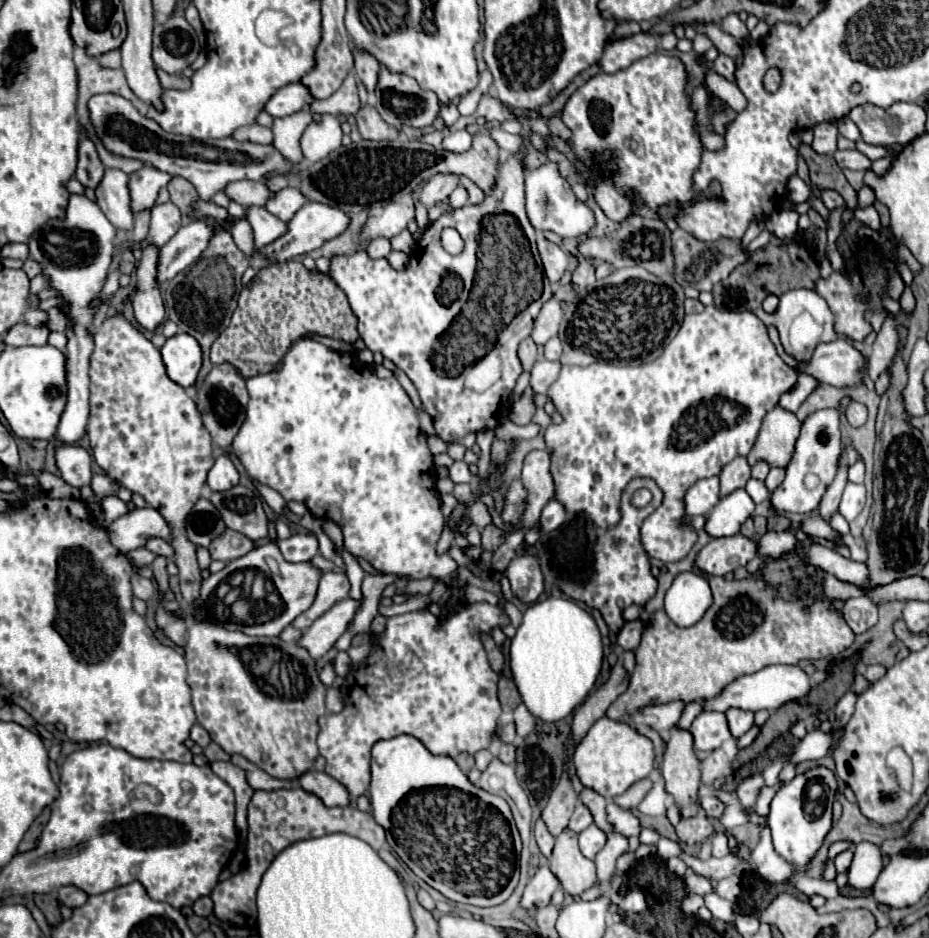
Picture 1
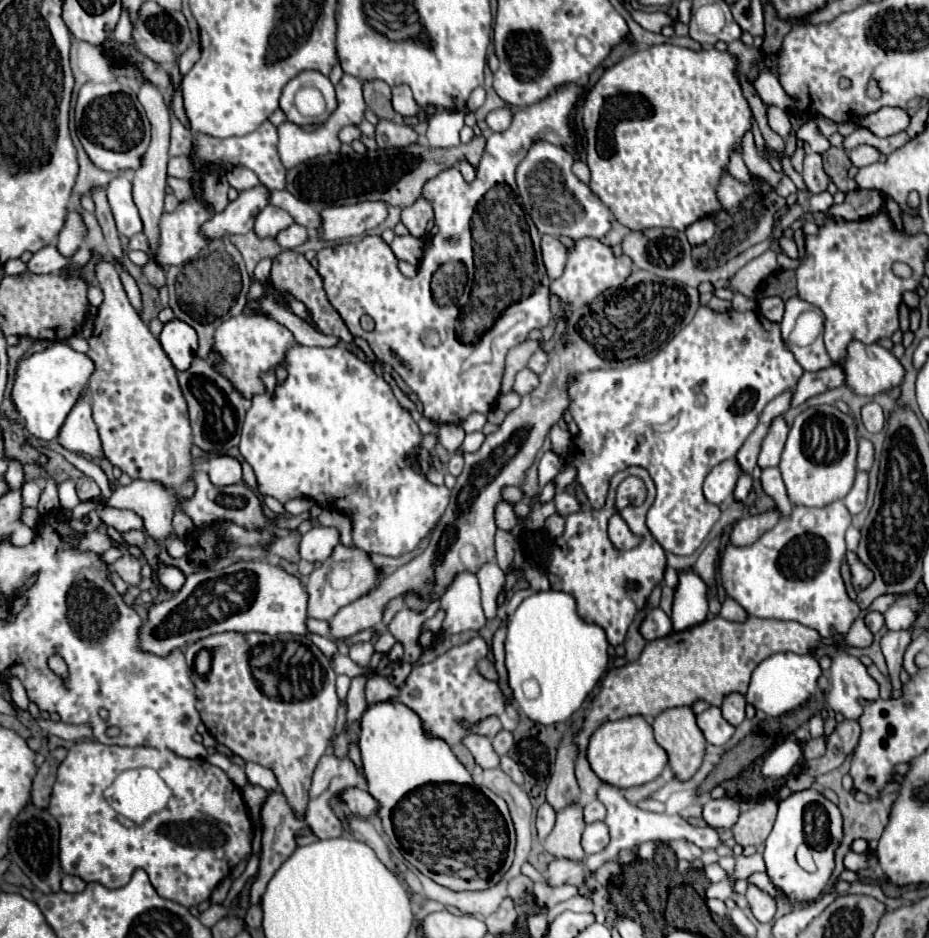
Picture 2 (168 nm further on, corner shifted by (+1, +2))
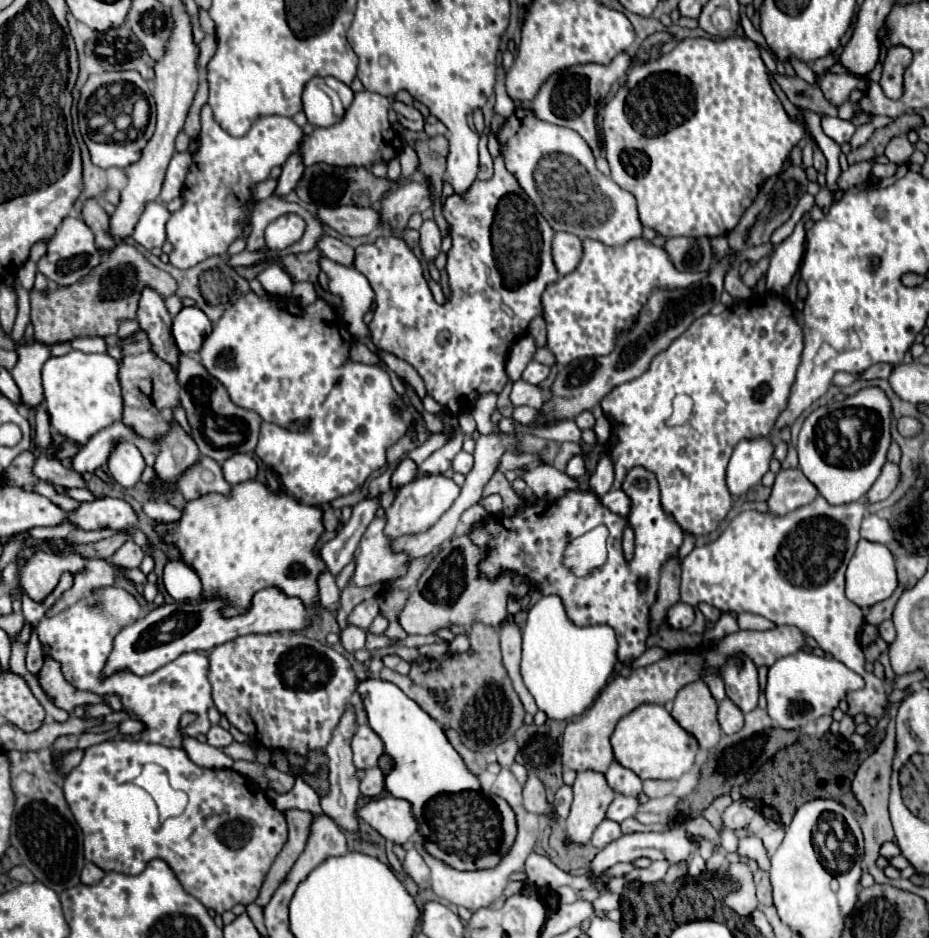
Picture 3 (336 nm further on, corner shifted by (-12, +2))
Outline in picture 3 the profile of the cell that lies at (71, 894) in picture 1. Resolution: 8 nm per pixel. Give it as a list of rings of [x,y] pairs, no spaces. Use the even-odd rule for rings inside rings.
[[[86,863],[84,869],[82,869],[82,875],[80,875],[80,883],[82,885],[96,885],[102,877],[104,877],[104,871],[100,867]]]

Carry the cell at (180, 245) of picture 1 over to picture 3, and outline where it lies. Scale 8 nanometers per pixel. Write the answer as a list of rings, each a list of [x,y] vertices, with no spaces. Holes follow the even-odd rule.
[[[292,153],[292,157],[282,167],[282,173],[278,177],[278,185],[276,185],[274,195],[276,197],[286,197],[296,187],[302,171],[304,171],[304,165],[300,161],[300,155],[298,153]]]

